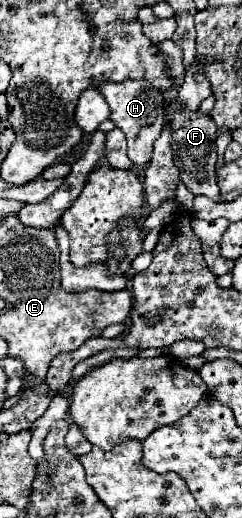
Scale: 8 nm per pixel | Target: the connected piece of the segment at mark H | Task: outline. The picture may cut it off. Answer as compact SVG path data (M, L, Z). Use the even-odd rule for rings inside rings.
M124 80L124 82L102 82L98 92L110 106L110 120L120 128L128 140L128 156L136 166L146 166L152 156L152 144L160 136L164 126L164 100L152 84L146 80Z

